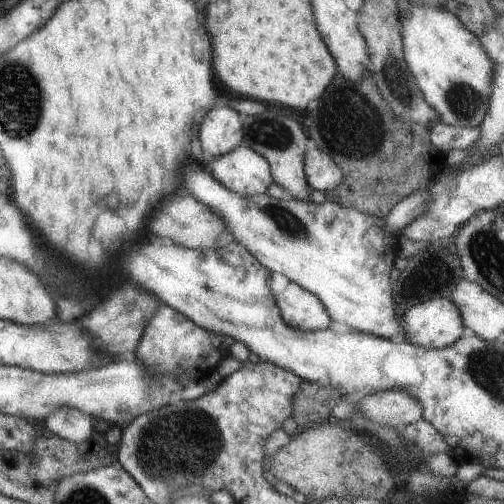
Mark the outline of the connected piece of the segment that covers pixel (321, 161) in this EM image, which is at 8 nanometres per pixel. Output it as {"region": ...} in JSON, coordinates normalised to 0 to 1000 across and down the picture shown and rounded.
{"region":[[[633,294],[607,300],[603,337],[611,369],[629,391],[663,373],[681,355],[675,333],[659,321],[647,300]]]}

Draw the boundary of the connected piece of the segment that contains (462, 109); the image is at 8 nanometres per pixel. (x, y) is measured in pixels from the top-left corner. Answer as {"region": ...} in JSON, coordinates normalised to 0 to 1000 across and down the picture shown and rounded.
{"region":[[[817,10],[810,32],[796,28],[800,105],[841,198],[863,218],[871,242],[903,252],[952,252],[970,212],[978,177],[978,119],[960,99],[950,75],[937,67],[901,28],[887,20]]]}

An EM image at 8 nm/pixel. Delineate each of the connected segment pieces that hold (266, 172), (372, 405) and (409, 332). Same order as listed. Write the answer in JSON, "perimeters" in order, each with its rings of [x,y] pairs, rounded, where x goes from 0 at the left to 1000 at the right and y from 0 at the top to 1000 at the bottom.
{"perimeters":[[[[484,286],[411,321],[423,351],[478,391],[528,385],[542,363],[534,321]]],[[[790,772],[726,784],[712,794],[708,806],[734,833],[784,851],[837,831],[827,790]]],[[[887,589],[859,591],[813,611],[796,631],[796,645],[806,677],[847,692],[901,683],[923,649],[909,609]]]]}

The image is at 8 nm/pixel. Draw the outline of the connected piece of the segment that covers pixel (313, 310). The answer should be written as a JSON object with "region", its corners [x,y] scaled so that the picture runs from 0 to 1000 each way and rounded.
{"region":[[[573,562],[546,585],[546,601],[569,645],[601,657],[625,657],[657,647],[657,627],[635,593],[593,563]]]}

